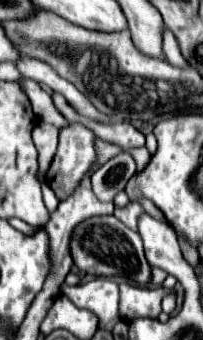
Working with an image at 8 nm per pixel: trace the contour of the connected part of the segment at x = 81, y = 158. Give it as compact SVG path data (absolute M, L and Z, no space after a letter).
M70 122L60 128L58 152L46 172L46 182L60 200L68 198L78 183L85 177L94 163L97 163L96 148L92 130L80 122Z

